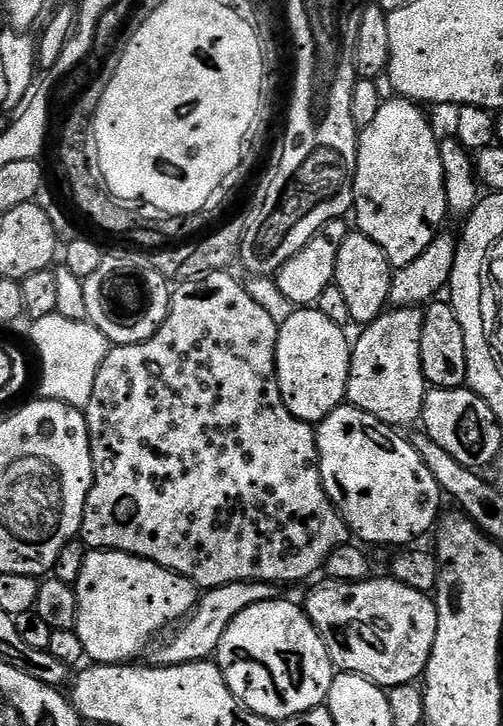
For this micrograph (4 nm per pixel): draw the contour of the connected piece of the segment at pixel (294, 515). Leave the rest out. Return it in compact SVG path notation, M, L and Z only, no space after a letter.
M231 271L211 272L193 280L177 283L171 289L172 301L166 322L149 340L141 344L118 344L108 349L108 356L94 378L90 402L83 409L90 434L92 451L92 489L86 498L79 539L92 550L125 552L141 556L171 572L191 580L197 589L226 586L230 582L261 580L283 586L308 580L323 569L330 554L349 543L350 533L331 498L326 494L320 477L320 455L316 449L316 428L305 420L294 418L282 402L276 381L276 343L280 329L266 310L248 293L247 287L232 277Z

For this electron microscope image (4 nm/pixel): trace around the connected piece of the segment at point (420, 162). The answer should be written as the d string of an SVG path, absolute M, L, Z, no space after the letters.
M403 98L385 99L370 126L359 133L356 149L356 181L354 182L354 217L359 235L370 238L386 254L393 269L410 266L449 219L446 202L446 186L442 174L440 140L428 120L419 112L411 100Z

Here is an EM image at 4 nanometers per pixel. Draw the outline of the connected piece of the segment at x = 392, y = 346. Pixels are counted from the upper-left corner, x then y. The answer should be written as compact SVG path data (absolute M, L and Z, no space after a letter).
M389 307L372 324L363 325L360 337L355 337L351 345L352 357L348 371L347 403L366 414L374 414L384 424L397 430L404 430L407 424L416 424L422 414L424 393L430 385L424 378L422 370L422 326L424 325L424 308Z

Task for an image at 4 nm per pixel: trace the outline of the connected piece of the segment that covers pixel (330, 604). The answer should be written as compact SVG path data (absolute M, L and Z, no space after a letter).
M376 579L323 582L308 596L308 617L318 630L333 665L340 672L353 672L379 684L385 690L417 683L423 677L430 654L434 650L434 634L438 634L436 601L429 593L410 590L410 586L402 586L402 582L397 580Z

